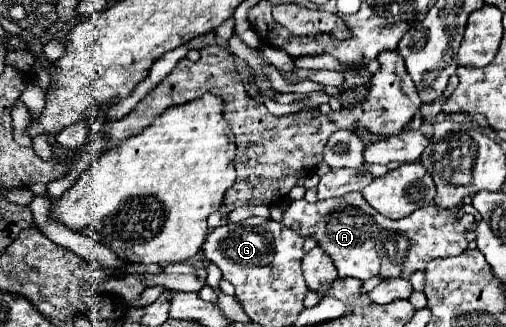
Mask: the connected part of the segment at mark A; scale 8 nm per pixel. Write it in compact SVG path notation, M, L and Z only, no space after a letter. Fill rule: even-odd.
M348 193L344 197L316 201L316 203L308 203L302 199L302 201L292 201L288 205L288 209L284 211L282 223L286 227L294 229L302 237L316 239L316 243L324 249L324 253L328 253L328 257L332 257L332 263L338 269L340 279L344 279L344 277L354 277L360 281L366 281L372 277L410 279L412 273L424 271L428 261L432 261L436 257L444 257L444 255L460 255L468 249L468 241L466 241L468 229L464 227L464 221L456 217L456 211L440 209L434 203L430 203L428 207L416 209L412 215L408 215L404 219L394 221L394 219L380 215L374 207L370 207L368 201L362 197L362 193Z

